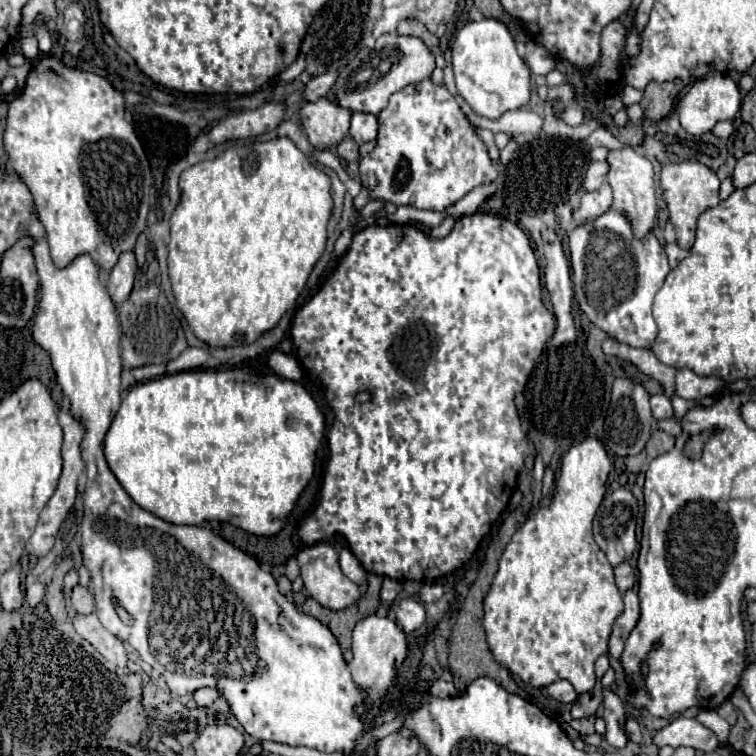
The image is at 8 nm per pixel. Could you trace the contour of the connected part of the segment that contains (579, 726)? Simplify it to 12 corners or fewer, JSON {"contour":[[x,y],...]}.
{"contour":[[590,718],[572,720],[570,726],[580,734],[594,734]]}

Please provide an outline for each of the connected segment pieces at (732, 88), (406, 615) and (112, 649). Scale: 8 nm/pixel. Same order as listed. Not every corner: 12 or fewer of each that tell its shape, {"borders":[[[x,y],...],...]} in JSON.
{"borders":[[[722,72],[680,100],[680,124],[704,134],[740,112],[740,90]],[[412,598],[396,602],[394,614],[406,634],[424,622],[424,608]],[[76,614],[74,628],[112,666],[124,668],[124,642],[96,614]]]}

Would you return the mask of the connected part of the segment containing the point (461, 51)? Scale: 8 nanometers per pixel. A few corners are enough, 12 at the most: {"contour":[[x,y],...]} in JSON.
{"contour":[[468,22],[452,44],[458,94],[498,118],[530,100],[508,28]]}

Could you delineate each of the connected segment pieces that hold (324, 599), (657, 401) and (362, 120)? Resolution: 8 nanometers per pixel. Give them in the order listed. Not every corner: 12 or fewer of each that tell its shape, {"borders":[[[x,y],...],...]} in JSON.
{"borders":[[[326,542],[304,548],[300,576],[330,610],[360,598]],[[668,396],[650,398],[656,420],[674,418],[674,408]],[[352,114],[350,136],[362,144],[376,140],[374,114]]]}

